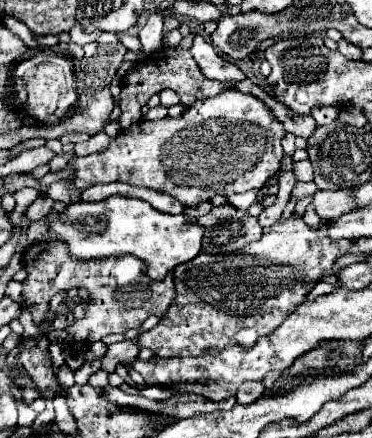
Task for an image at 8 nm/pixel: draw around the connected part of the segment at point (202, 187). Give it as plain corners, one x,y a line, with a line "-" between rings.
230,88
214,98
198,100
194,106
186,108
184,114
178,118
166,116
162,120
138,120
130,128
122,130
106,150
84,158
74,156
70,164
76,172
74,184
80,190
86,190
94,184
126,182
132,186
144,186
170,194
178,198
184,206
196,206
216,194
246,192
252,188
260,190
280,170
280,160
284,156
280,140
284,134
284,126
274,118
274,114
264,102

